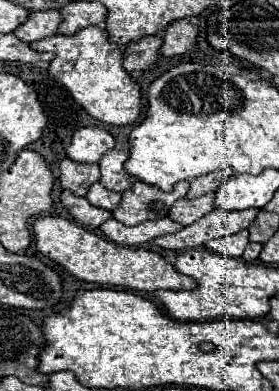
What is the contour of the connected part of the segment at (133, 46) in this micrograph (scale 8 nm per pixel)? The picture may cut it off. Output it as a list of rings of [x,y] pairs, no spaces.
[[[144,35],[142,39],[128,43],[124,47],[124,59],[122,59],[122,67],[126,71],[142,71],[148,65],[152,65],[158,57],[158,49],[162,45],[160,35]]]

